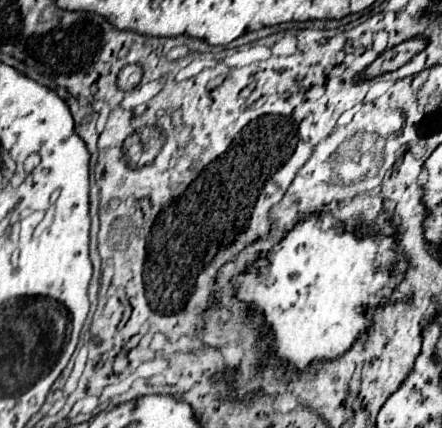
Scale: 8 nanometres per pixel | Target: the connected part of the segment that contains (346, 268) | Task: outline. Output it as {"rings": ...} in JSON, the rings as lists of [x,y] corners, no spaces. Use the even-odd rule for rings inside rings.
{"rings":[[[314,214],[312,218],[294,226],[286,238],[274,246],[270,254],[254,264],[254,268],[246,270],[236,278],[238,298],[246,302],[254,302],[266,316],[268,324],[274,326],[274,340],[276,340],[276,356],[268,360],[274,362],[290,362],[294,368],[302,368],[302,364],[310,364],[310,360],[322,358],[328,360],[330,356],[338,356],[338,352],[346,352],[350,344],[354,344],[354,336],[366,328],[366,310],[378,304],[378,300],[386,300],[390,296],[392,280],[398,280],[398,272],[406,268],[402,260],[394,270],[384,274],[390,268],[390,260],[396,256],[396,240],[394,236],[368,236],[358,238],[356,232],[336,232],[336,228],[322,230],[322,218]],[[272,276],[276,278],[274,286],[266,286],[264,280]]]}

